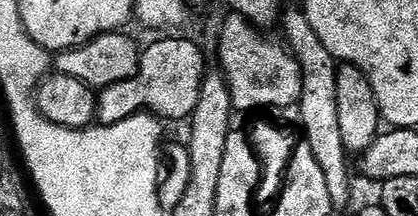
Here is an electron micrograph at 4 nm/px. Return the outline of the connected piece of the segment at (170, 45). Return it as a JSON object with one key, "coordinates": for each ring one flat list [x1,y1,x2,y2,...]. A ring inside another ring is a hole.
{"coordinates":[[162,37,155,44,144,47,140,53,140,66,135,76,98,91,96,121,102,127,115,125,143,111,165,122,186,121,192,115,192,101,201,88,204,73,203,58,195,47,190,46,185,40]]}

